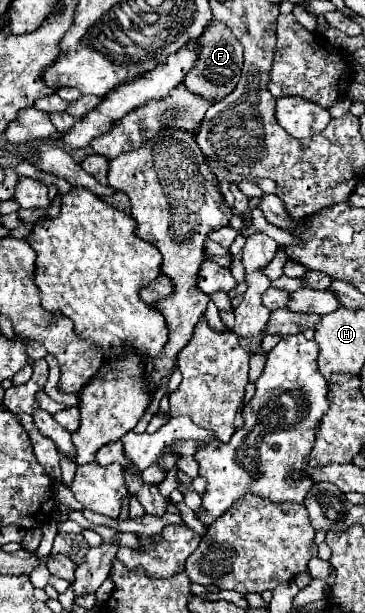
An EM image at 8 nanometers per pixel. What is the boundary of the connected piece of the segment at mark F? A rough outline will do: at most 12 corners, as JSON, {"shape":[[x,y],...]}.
{"shape":[[208,22],[184,78],[204,98],[226,98],[240,80],[242,44]]}

